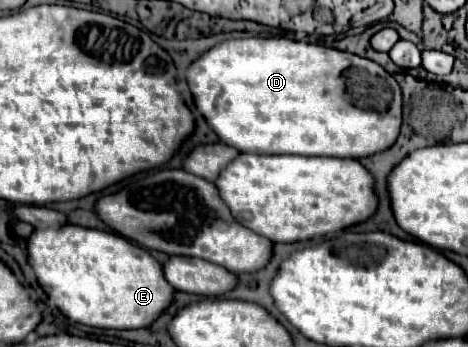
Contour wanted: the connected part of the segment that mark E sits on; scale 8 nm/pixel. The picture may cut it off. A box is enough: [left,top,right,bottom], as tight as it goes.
[27,225,175,329]

